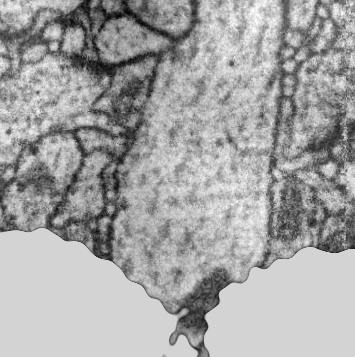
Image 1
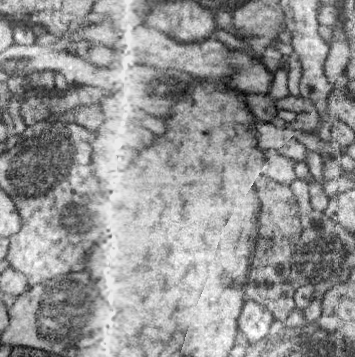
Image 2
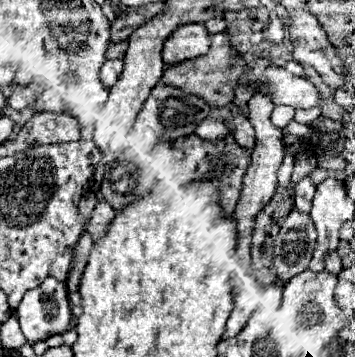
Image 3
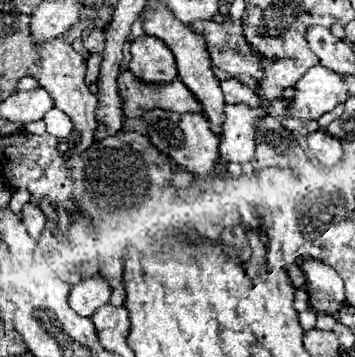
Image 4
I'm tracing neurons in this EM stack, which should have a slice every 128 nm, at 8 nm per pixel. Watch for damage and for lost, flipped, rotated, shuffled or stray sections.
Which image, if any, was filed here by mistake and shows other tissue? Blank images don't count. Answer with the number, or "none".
none

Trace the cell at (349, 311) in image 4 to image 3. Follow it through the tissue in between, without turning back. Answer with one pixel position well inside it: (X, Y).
(11, 337)

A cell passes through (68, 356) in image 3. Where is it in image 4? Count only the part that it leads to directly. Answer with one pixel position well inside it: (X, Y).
(323, 345)

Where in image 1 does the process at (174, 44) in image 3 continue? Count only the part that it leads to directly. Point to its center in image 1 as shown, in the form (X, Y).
(166, 4)

